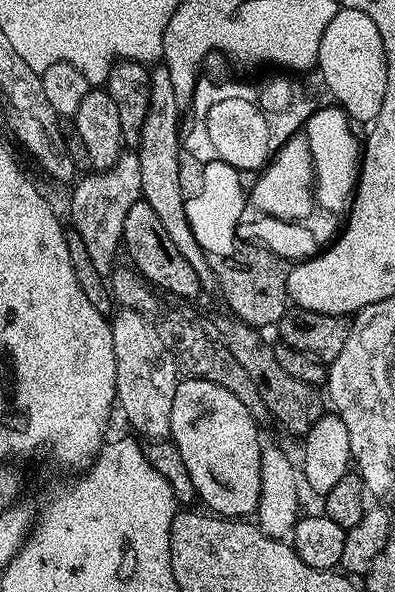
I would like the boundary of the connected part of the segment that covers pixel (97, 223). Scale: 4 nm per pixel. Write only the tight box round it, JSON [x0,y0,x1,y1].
[70,153,142,277]

